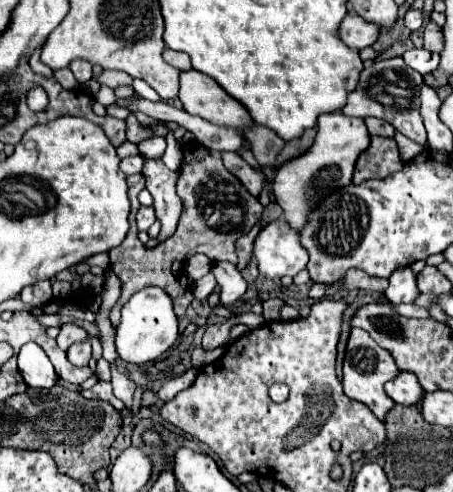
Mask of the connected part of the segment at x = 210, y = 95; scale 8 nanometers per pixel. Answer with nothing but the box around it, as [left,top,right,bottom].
[179,69,255,135]

